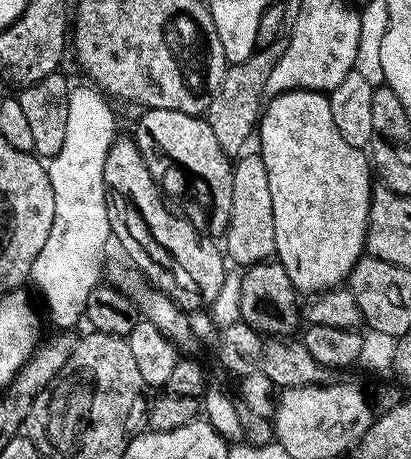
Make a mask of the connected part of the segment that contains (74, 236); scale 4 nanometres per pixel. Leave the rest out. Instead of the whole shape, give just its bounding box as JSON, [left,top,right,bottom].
[29,87,118,330]

